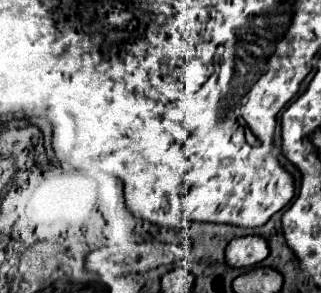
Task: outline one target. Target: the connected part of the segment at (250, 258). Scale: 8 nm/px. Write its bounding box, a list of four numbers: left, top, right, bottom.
[226,235,270,269]

